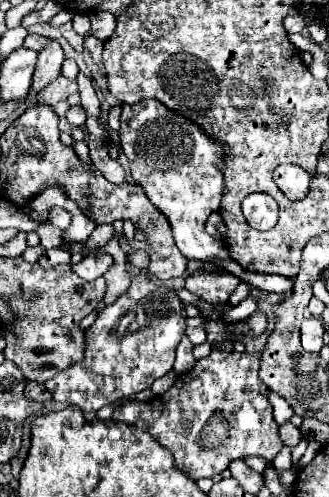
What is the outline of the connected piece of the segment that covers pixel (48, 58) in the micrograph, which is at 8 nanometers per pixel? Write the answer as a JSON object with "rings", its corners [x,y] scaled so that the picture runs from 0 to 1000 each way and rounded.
{"rings":[[[152,80],[152,89],[134,101],[122,101],[122,109],[116,109],[91,189],[128,185],[152,165],[164,165],[182,153],[188,121],[195,121],[195,105],[188,105],[182,89],[170,80]]]}

